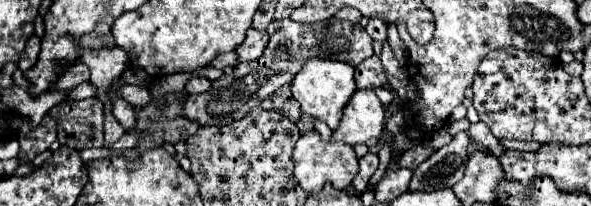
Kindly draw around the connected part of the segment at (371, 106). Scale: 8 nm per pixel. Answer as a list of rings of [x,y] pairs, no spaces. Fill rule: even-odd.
[[[355,90],[343,116],[339,128],[333,132],[331,140],[341,140],[349,146],[365,144],[369,138],[379,138],[383,132],[385,108],[373,90]]]

